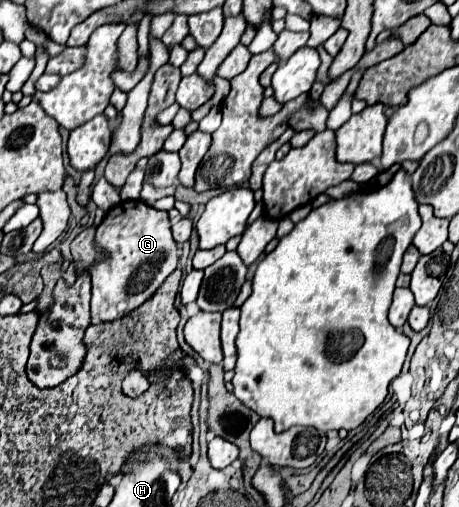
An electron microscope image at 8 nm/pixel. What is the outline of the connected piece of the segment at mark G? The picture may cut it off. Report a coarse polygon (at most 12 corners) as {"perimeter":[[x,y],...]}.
{"perimeter":[[142,201],[96,227],[92,323],[148,301],[178,267],[168,213]]}

